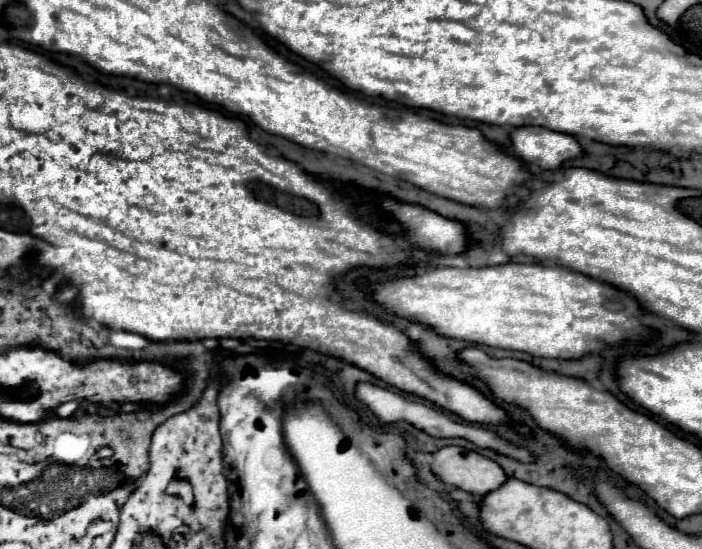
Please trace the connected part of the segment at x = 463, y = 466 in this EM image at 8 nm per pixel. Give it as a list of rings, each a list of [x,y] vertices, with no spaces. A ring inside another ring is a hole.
[[[463,447],[435,451],[431,469],[441,481],[473,495],[487,495],[507,481],[507,473],[499,463]]]

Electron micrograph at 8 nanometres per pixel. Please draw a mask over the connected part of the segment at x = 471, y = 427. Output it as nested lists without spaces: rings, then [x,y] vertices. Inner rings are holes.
[[[359,383],[357,385],[357,397],[383,421],[383,423],[393,423],[393,421],[407,421],[411,425],[415,425],[417,429],[425,431],[427,435],[431,437],[463,437],[471,443],[475,443],[477,447],[489,447],[489,449],[495,449],[499,453],[505,453],[513,459],[519,459],[519,461],[533,461],[533,455],[527,453],[525,449],[519,449],[519,447],[513,447],[511,443],[499,439],[497,435],[493,435],[491,431],[487,431],[487,428],[477,423],[467,423],[462,421],[461,423],[455,421],[442,411],[431,409],[427,405],[421,405],[421,403],[415,403],[415,401],[409,401],[405,397],[401,397],[399,393],[393,393],[389,389],[383,389],[383,387],[377,387],[377,385],[371,385],[371,383]]]

